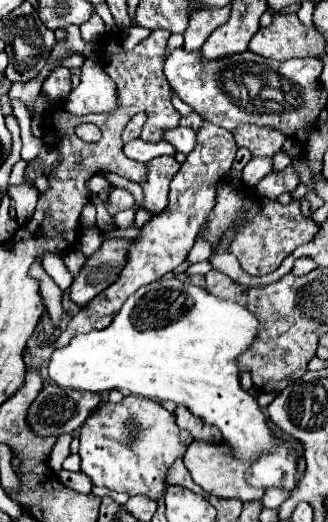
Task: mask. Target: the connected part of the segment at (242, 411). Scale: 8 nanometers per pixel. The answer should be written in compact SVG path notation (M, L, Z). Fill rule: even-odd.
M162 278L138 288L124 302L120 314L112 320L108 328L76 336L68 346L54 350L50 358L52 362L48 364L48 374L56 384L72 390L106 392L118 388L124 394L186 406L204 424L218 428L234 458L250 466L246 472L246 482L250 486L262 490L280 488L292 492L298 460L304 458L304 444L298 440L276 436L268 426L268 418L260 410L258 402L240 384L238 356L252 348L258 338L258 330L258 318L238 302L218 298L206 288L184 284L176 278Z

